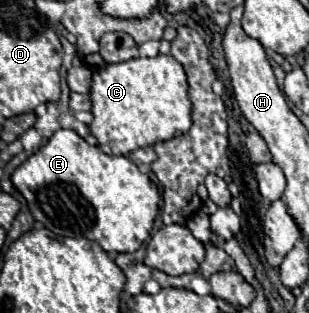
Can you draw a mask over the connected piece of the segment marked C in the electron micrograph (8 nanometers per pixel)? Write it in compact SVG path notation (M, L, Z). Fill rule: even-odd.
M168 54L106 64L92 76L90 100L94 120L88 126L90 134L96 136L100 146L108 146L118 156L128 156L132 150L186 134L192 124L192 104L186 90L184 68Z

